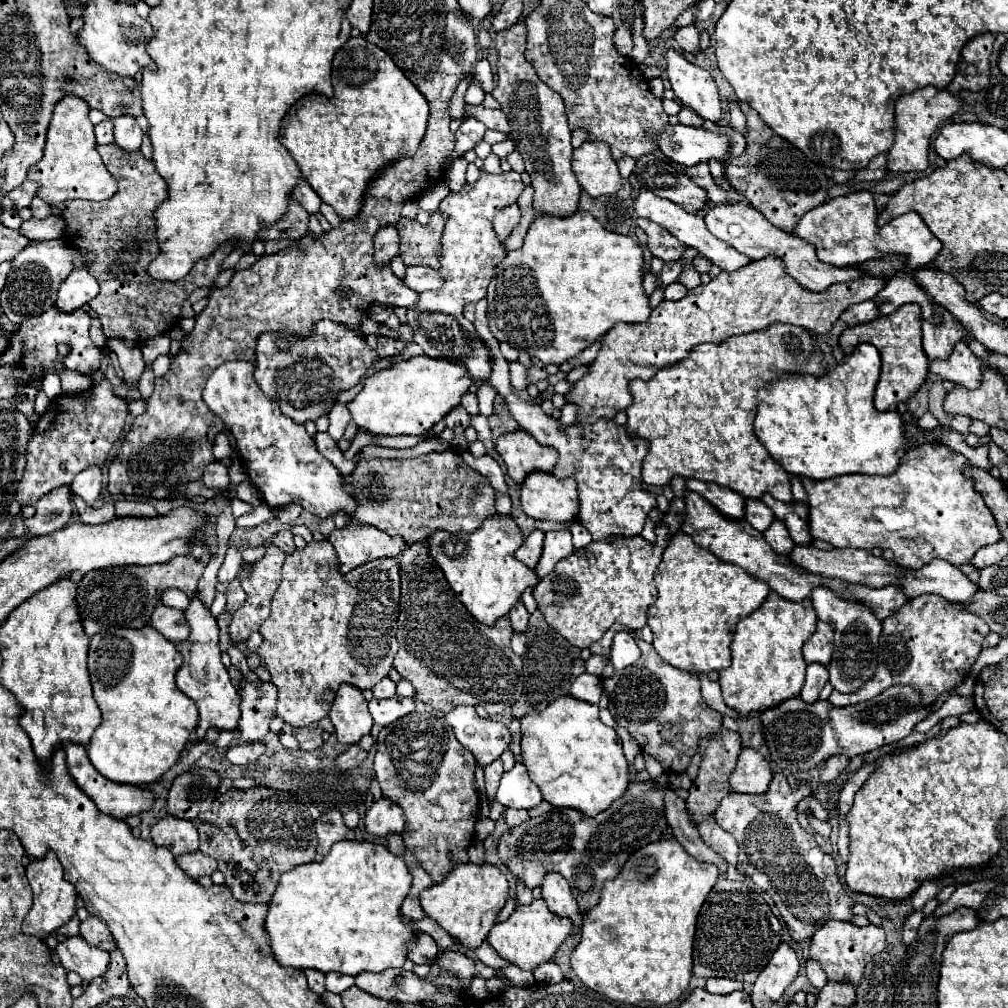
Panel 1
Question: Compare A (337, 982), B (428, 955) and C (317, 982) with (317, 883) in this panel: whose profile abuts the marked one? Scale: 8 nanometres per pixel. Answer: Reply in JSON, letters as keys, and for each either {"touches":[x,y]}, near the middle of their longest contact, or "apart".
{"A":{"touches":[340,972]},"B":{"touches":[410,944]},"C":{"touches":[316,969]}}

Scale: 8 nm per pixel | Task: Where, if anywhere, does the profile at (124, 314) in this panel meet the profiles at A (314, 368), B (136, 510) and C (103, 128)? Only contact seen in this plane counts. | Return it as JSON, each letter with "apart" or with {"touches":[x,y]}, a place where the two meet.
{"A":"apart","B":"apart","C":{"touches":[105,143]}}

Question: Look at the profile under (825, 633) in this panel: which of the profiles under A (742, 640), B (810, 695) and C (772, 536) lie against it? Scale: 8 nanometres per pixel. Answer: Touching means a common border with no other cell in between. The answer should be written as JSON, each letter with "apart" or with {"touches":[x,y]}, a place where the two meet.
{"A":{"touches":[805,642]},"B":{"touches":[818,663]},"C":"apart"}

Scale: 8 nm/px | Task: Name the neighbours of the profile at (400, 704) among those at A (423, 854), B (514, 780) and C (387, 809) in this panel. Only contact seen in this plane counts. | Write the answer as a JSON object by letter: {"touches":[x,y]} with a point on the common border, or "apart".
{"A":{"touches":[398,718]},"B":"apart","C":"apart"}

